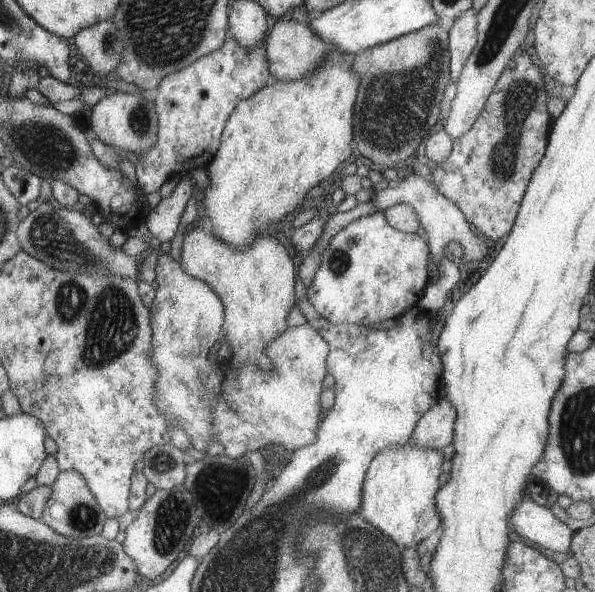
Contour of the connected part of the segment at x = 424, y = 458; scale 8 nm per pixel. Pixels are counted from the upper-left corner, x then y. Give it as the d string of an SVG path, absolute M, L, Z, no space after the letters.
M409 443L381 450L365 474L360 505L363 519L403 549L415 550L442 522L434 497L441 487L439 475L444 461L440 450Z

